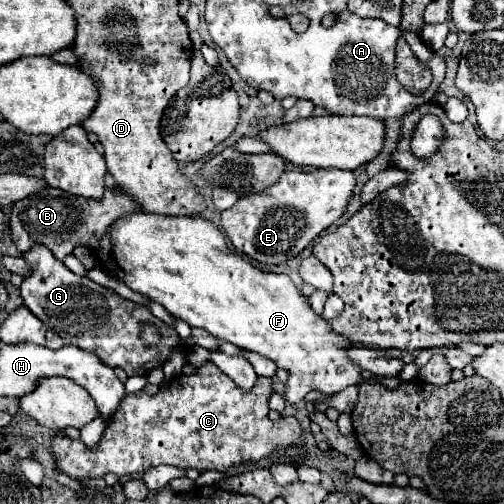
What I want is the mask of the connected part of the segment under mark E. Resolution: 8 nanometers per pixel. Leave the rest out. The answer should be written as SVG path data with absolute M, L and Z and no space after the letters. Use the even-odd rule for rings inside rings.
M344 169L284 171L264 193L252 193L222 211L222 227L232 245L250 259L266 265L280 265L296 257L326 227L330 227L350 205L356 177Z

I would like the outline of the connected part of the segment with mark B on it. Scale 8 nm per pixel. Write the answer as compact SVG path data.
M46 189L40 191L34 197L26 197L12 205L8 227L10 227L10 239L16 243L18 251L28 251L34 243L46 245L56 259L64 259L72 253L74 247L86 245L92 251L100 249L100 239L106 233L106 229L126 213L140 213L140 207L124 195L124 191L114 193L106 189L106 195L102 201L92 199L78 199L76 195L66 195L58 189Z

